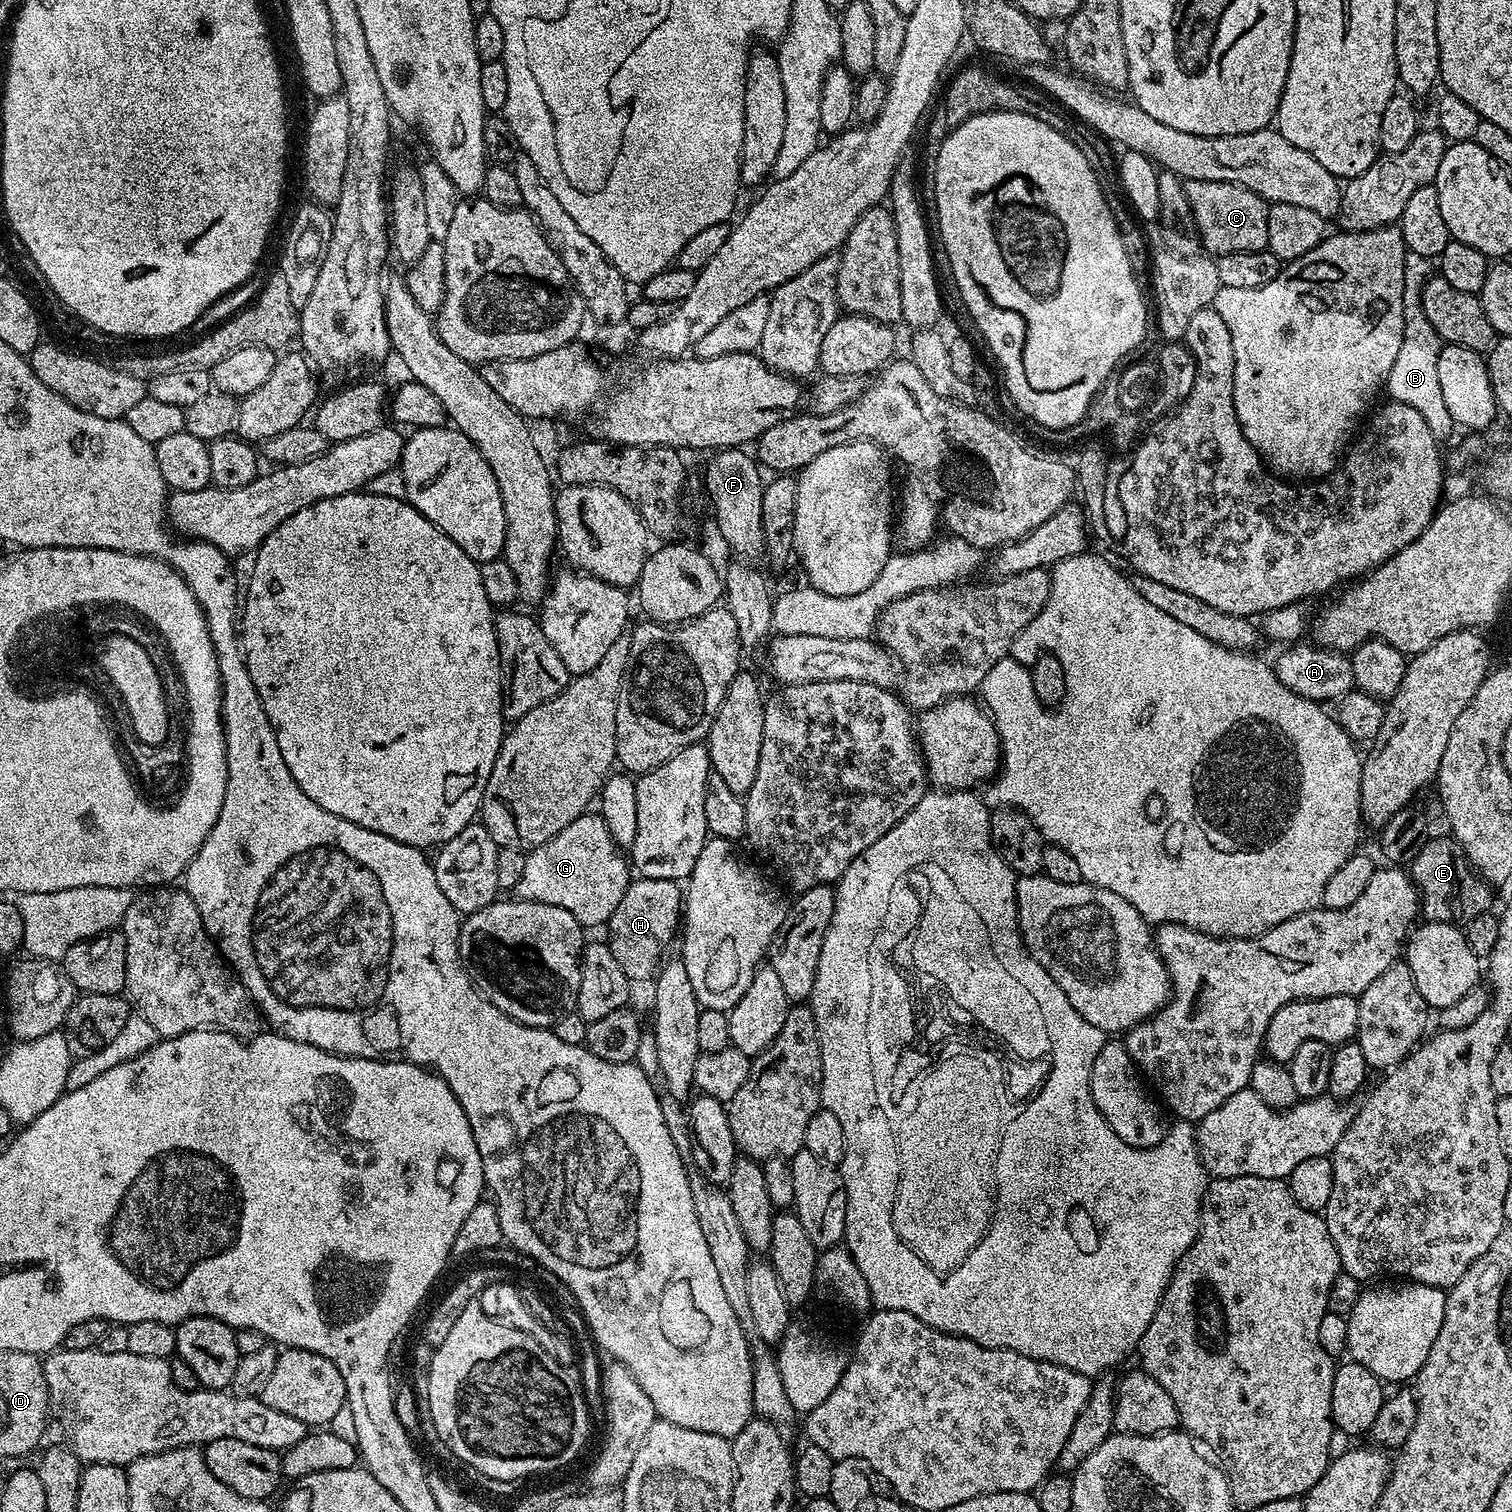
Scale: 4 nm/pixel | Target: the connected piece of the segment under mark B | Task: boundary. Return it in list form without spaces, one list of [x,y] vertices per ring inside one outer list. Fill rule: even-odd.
[[[1408,252],[1404,257],[1404,293],[1402,294],[1402,318],[1404,329],[1402,330],[1402,347],[1398,349],[1398,359],[1390,369],[1387,395],[1391,399],[1402,402],[1406,406],[1414,406],[1426,426],[1430,426],[1430,434],[1436,436],[1437,441],[1444,439],[1454,431],[1454,425],[1450,418],[1450,410],[1446,410],[1446,401],[1442,398],[1442,386],[1438,383],[1438,354],[1442,347],[1442,341],[1437,330],[1430,324],[1423,310],[1423,288],[1434,272],[1433,261],[1425,256],[1419,256]]]

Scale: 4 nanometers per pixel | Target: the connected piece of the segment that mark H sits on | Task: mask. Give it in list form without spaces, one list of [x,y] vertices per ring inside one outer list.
[[[640,876],[629,883],[626,894],[622,894],[622,902],[618,902],[618,910],[614,910],[606,925],[608,948],[614,958],[618,958],[618,966],[622,966],[629,981],[651,981],[659,973],[669,955],[672,939],[675,936],[677,939],[683,902],[684,892],[677,881]]]

